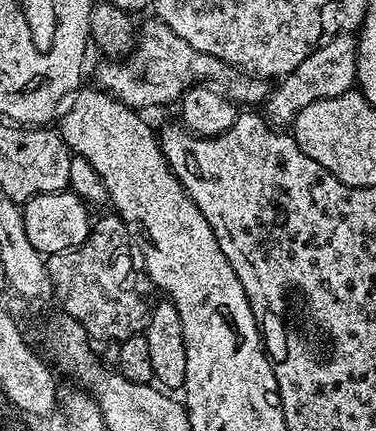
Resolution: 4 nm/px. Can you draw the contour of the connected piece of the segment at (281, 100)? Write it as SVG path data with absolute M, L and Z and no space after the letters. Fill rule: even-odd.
M350 31L338 33L331 41L312 51L312 55L308 55L300 67L296 67L271 88L270 96L264 102L266 120L275 127L290 127L293 126L296 115L300 115L308 103L351 92L356 85L354 76L357 54L358 42L355 34Z

